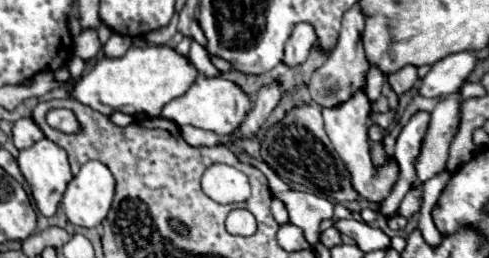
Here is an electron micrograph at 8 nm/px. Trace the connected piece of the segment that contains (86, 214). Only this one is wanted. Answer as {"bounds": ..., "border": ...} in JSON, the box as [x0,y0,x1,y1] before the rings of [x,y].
{"bounds":[63,161,115,227],"border":[[[87,161],[77,177],[71,179],[63,195],[67,219],[77,227],[97,227],[111,209],[115,177],[99,161]]]}

